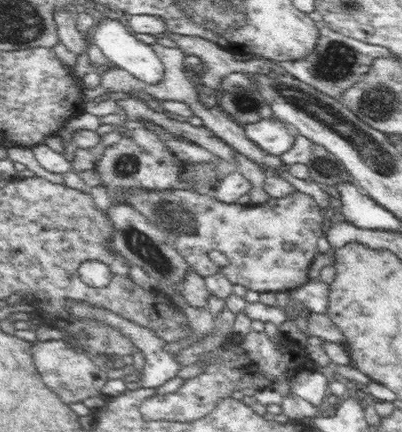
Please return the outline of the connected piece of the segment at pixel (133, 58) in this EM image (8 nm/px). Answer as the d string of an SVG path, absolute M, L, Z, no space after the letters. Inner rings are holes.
M99 17L92 36L94 44L102 50L110 64L125 69L149 85L163 80L163 63L151 45L138 40L123 22Z

